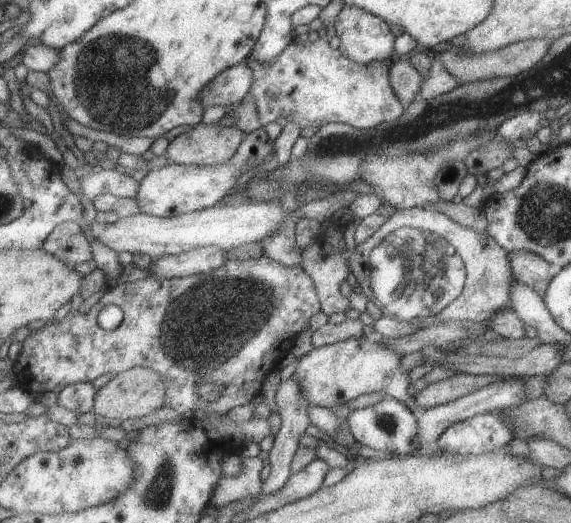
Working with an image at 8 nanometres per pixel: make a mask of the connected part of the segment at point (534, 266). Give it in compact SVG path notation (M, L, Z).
M524 250L507 253L512 276L517 282L535 291L535 285L552 279L555 269L541 257Z

